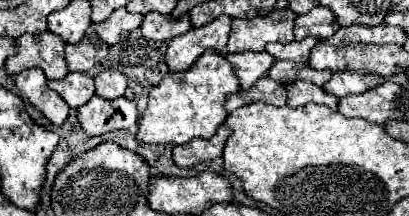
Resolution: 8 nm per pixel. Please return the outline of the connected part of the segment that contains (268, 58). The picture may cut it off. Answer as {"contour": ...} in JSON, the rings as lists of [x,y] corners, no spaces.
{"contour":[[[236,52],[236,54],[226,54],[226,58],[232,64],[240,80],[240,86],[244,90],[248,90],[258,78],[266,76],[266,72],[276,60],[268,52]]]}

